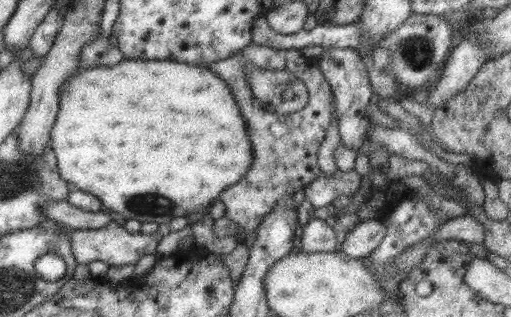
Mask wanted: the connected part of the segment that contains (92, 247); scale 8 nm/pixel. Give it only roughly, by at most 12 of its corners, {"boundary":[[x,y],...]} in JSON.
{"boundary":[[116,222],[70,229],[77,263],[134,265],[156,254],[160,232],[128,233]]}

